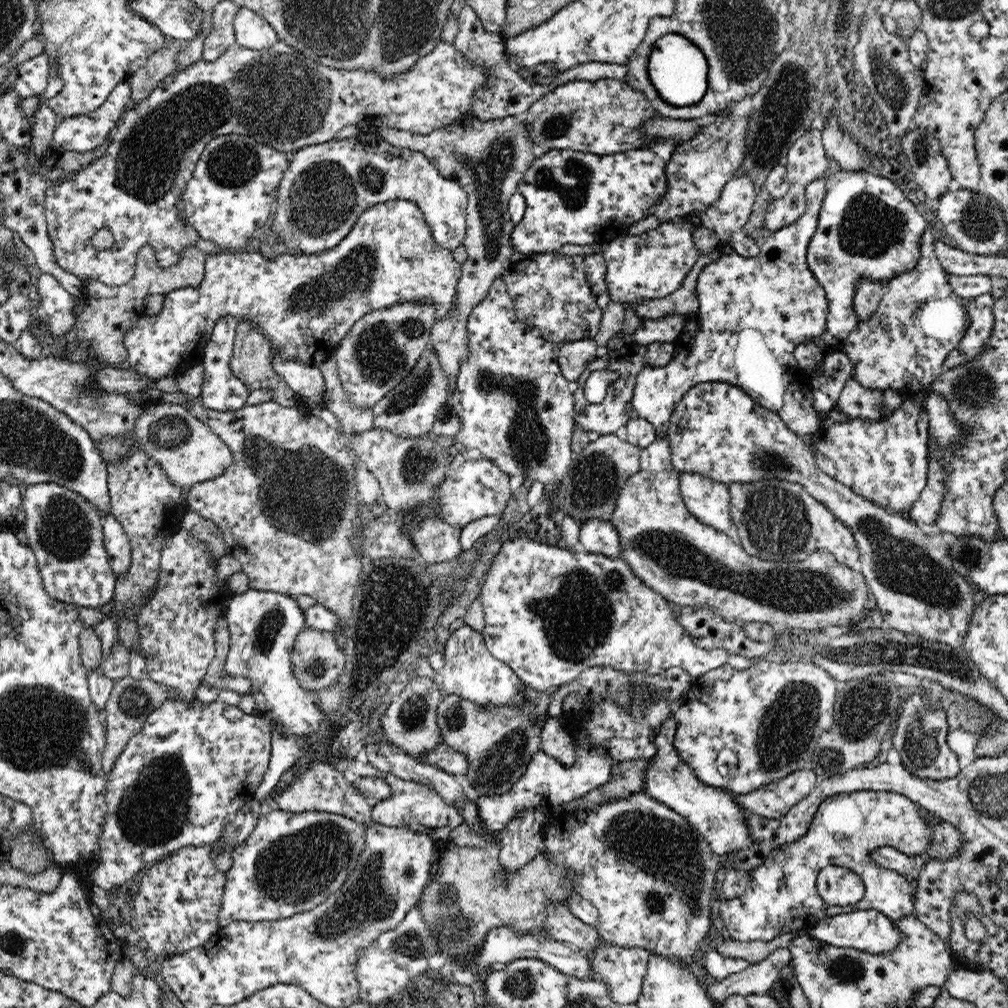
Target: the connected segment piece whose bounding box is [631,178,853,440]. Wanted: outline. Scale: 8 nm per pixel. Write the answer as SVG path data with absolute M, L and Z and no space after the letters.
M824 178L806 184L804 194L806 210L802 216L796 222L772 231L759 248L758 256L744 258L725 245L718 258L702 268L697 278L698 310L686 316L686 326L674 340L675 353L671 361L663 367L646 365L635 378L631 408L637 417L654 425L657 437L667 434L668 423L681 398L690 388L702 382L719 381L738 386L754 402L773 411L790 431L808 440L833 424L853 419L834 408L820 417L820 413L814 409L811 378L807 370L798 366L793 355L796 346L815 341L825 333L829 308L825 290L806 265L808 242L818 226L818 216L826 194Z

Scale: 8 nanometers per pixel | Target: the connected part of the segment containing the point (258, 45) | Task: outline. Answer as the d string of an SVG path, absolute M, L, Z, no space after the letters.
M246 7L237 10L233 28L238 47L259 51L269 49L279 41L270 23Z

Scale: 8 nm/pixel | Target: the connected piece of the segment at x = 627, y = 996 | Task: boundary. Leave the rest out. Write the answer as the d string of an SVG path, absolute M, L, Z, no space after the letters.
M608 944L587 955L593 966L593 974L610 988L614 1002L637 1003L652 955L649 951Z

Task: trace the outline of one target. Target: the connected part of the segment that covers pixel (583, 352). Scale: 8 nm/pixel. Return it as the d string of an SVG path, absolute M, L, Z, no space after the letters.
M592 338L564 343L559 348L558 364L566 380L577 381L597 357L597 345Z

